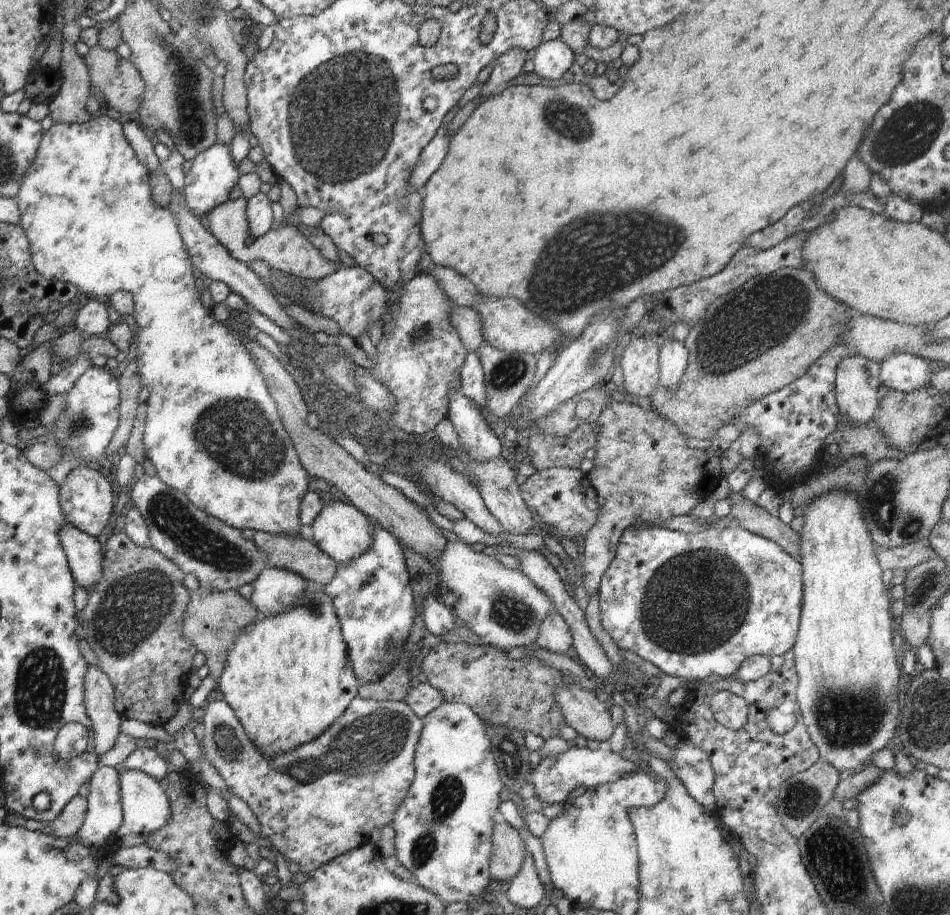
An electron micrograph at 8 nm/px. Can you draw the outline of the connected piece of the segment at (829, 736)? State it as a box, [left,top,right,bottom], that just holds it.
[793,490,902,770]

